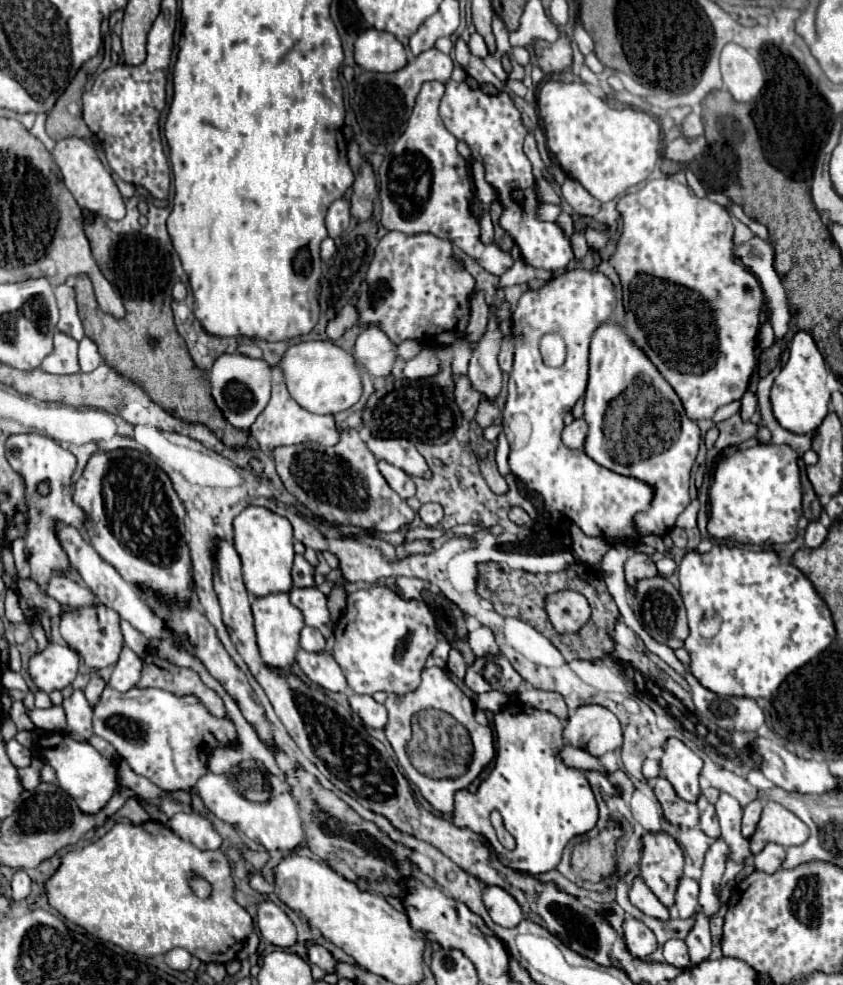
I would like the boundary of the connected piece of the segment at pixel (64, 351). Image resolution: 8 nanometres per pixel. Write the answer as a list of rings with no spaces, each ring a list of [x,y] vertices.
[[[55,334],[55,350],[43,360],[41,368],[49,374],[77,374],[77,340],[69,338],[69,334]]]

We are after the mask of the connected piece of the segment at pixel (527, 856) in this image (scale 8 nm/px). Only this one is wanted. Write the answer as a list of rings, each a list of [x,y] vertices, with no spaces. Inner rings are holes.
[[[519,700],[495,714],[497,758],[495,768],[477,788],[477,792],[457,790],[453,824],[483,834],[499,860],[533,876],[553,870],[563,854],[563,848],[573,836],[589,832],[597,824],[597,802],[583,770],[569,768],[561,752],[565,748],[561,736],[563,724],[555,714],[529,708]],[[499,810],[505,828],[513,834],[517,846],[507,850],[495,836],[489,814]]]

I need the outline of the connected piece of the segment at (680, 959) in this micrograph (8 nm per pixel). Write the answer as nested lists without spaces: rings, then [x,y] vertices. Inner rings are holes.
[[[677,938],[667,940],[663,946],[663,954],[665,954],[665,962],[671,966],[677,966],[677,968],[689,968],[691,966],[687,946],[683,940],[677,940]]]

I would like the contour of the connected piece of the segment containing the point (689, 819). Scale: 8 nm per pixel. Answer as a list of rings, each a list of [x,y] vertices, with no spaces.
[[[659,776],[657,784],[655,784],[655,796],[663,808],[663,816],[669,824],[673,826],[687,826],[687,828],[695,828],[699,824],[699,810],[697,804],[689,804],[685,800],[681,800],[673,786]]]

